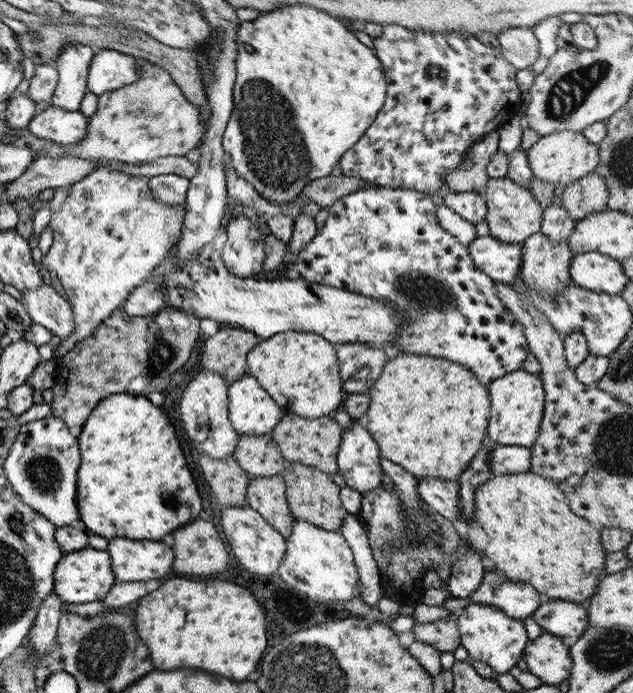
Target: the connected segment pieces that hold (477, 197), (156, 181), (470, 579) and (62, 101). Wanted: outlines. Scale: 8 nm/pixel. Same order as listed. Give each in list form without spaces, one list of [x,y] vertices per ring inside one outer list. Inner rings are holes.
[[[447,191],[443,196],[443,205],[455,212],[467,223],[480,223],[485,220],[487,207],[480,192],[453,193]]]
[[[162,174],[148,179],[148,187],[153,198],[161,204],[183,206],[185,208],[186,190],[188,179],[177,175]]]
[[[471,551],[457,555],[451,562],[451,571],[446,581],[451,598],[467,598],[479,586],[484,575],[480,558]]]
[[[67,43],[53,60],[58,79],[50,104],[63,110],[77,111],[86,90],[88,64],[92,49],[81,43]]]

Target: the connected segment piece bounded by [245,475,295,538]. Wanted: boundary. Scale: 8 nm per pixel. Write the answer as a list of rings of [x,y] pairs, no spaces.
[[[279,475],[271,478],[253,477],[245,491],[246,504],[255,509],[283,538],[290,533],[295,520],[287,506],[285,489],[282,476]]]

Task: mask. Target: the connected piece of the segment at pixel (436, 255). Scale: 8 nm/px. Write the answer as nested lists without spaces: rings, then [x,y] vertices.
[[[375,186],[373,188],[355,191],[353,194],[347,194],[347,196],[335,200],[327,210],[325,224],[321,226],[321,230],[315,234],[314,238],[311,238],[303,247],[303,250],[299,251],[296,261],[293,261],[289,265],[291,276],[301,278],[307,282],[315,281],[339,290],[362,294],[363,296],[395,305],[398,313],[402,316],[402,326],[397,331],[397,339],[393,341],[394,346],[389,346],[388,350],[385,351],[389,356],[395,356],[397,353],[418,354],[453,361],[470,370],[479,381],[479,384],[482,384],[484,387],[487,387],[495,378],[501,378],[504,374],[520,368],[529,353],[523,327],[520,326],[519,322],[501,304],[494,289],[494,283],[487,276],[484,276],[481,271],[475,269],[471,257],[466,253],[466,246],[461,245],[454,237],[451,237],[451,235],[445,233],[439,227],[439,224],[435,221],[435,210],[437,210],[437,207],[431,202],[431,196],[409,188]]]

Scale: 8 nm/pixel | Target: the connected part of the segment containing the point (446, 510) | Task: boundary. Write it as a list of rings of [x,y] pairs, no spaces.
[[[418,478],[416,493],[431,510],[451,520],[466,524],[458,509],[458,484],[455,481],[439,480],[439,478]]]

